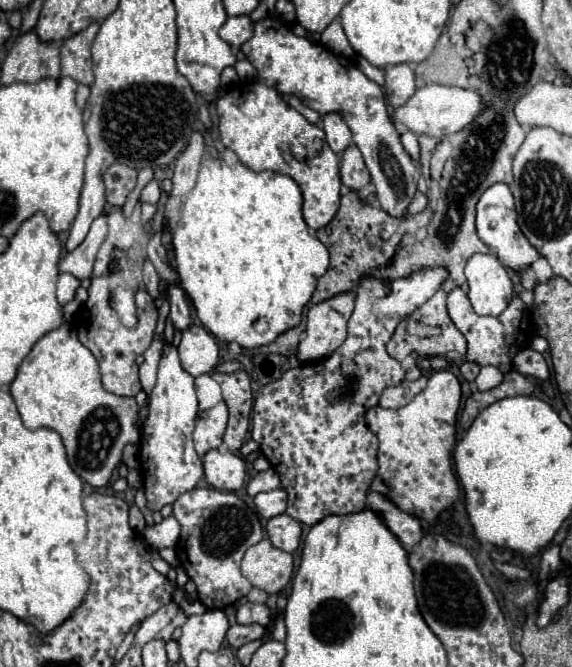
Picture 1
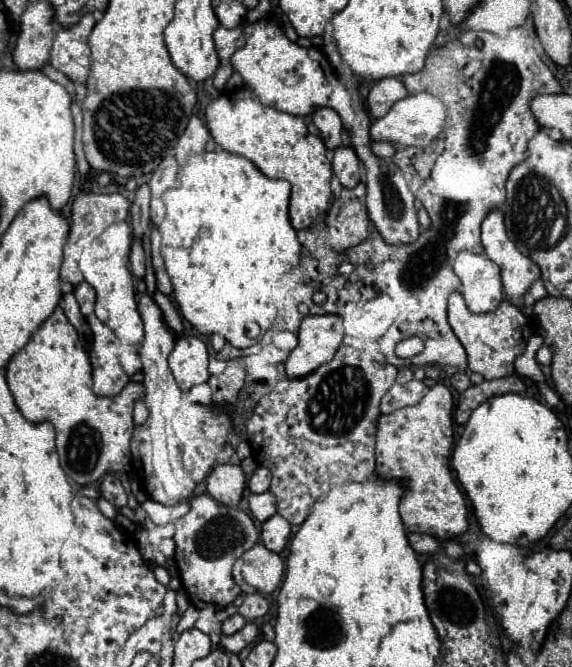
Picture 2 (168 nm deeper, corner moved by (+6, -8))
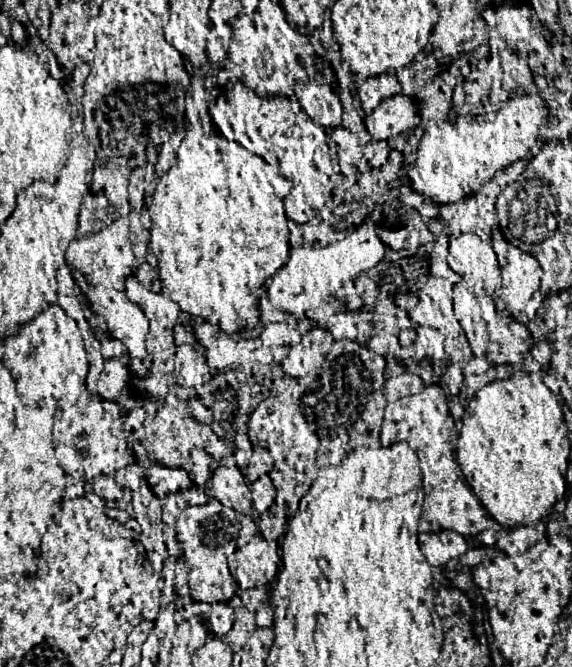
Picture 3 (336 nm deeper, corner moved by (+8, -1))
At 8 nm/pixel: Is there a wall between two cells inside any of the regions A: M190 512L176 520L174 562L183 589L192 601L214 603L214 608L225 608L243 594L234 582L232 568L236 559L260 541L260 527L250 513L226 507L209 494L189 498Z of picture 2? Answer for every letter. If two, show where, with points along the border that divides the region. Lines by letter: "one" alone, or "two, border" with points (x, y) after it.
A: one

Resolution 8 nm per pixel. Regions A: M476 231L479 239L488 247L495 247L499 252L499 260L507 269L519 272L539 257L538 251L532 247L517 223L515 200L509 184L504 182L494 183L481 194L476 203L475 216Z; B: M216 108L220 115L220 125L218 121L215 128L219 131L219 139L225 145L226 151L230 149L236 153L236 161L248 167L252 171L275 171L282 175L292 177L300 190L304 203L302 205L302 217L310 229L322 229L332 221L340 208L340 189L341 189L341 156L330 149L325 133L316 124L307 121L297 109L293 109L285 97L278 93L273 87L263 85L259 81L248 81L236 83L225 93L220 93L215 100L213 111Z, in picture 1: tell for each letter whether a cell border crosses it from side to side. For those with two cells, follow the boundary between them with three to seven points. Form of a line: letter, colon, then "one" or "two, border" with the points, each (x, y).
A: one
B: one

